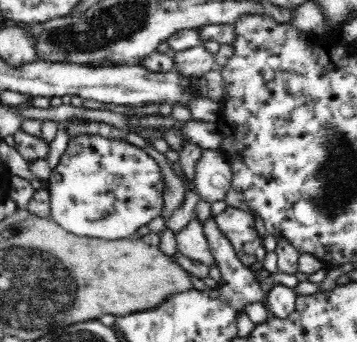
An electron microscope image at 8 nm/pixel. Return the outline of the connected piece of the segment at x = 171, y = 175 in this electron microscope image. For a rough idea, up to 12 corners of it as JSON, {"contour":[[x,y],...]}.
{"contour":[[153,149],[164,181],[161,217],[167,221],[183,204],[186,186],[167,158]]}

